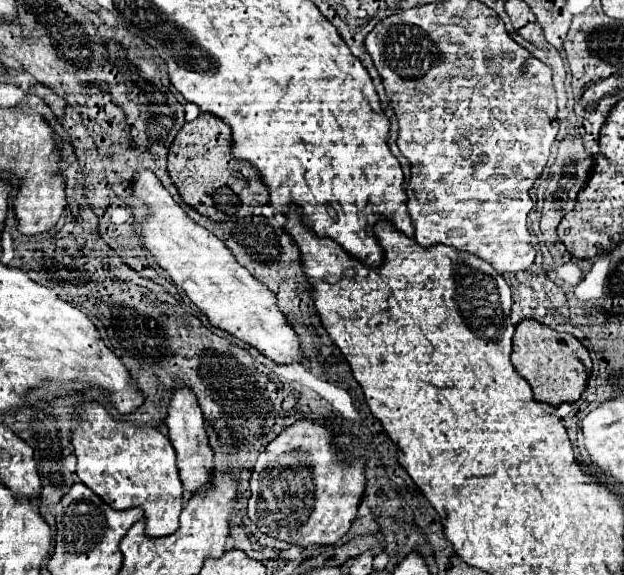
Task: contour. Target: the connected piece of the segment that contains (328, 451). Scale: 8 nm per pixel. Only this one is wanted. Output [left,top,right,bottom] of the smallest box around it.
[248,421,364,547]

